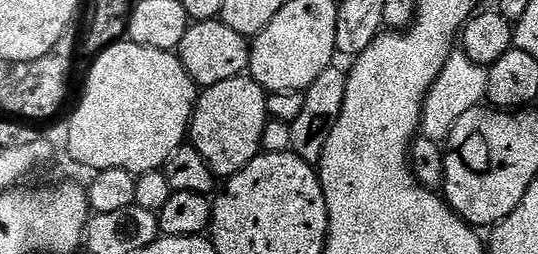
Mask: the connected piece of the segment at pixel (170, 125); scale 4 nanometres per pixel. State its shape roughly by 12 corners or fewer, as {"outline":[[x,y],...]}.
{"outline":[[179,54],[95,56],[68,123],[93,172],[161,170],[198,98]]}

